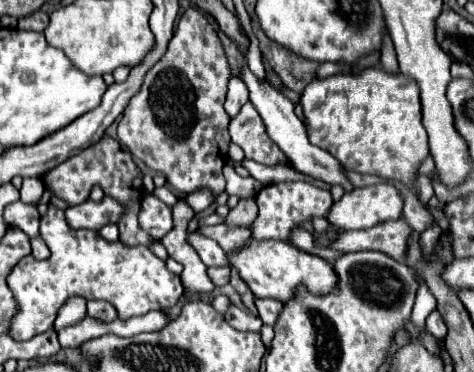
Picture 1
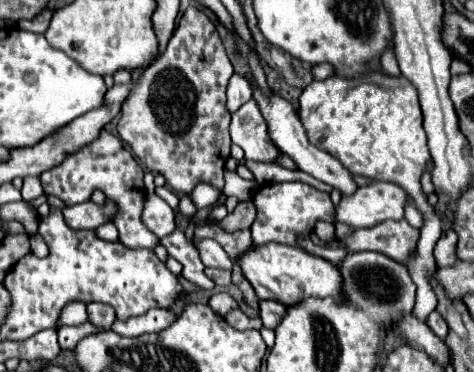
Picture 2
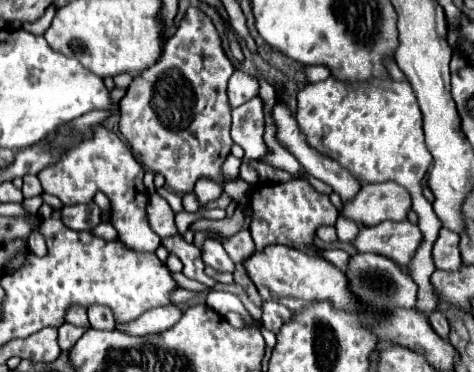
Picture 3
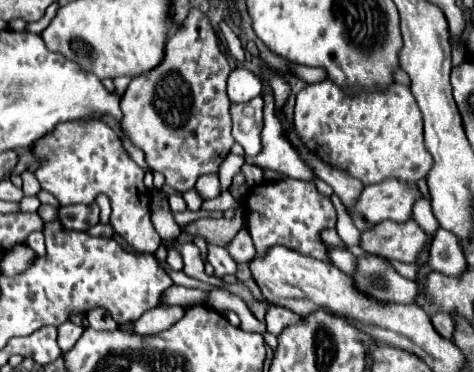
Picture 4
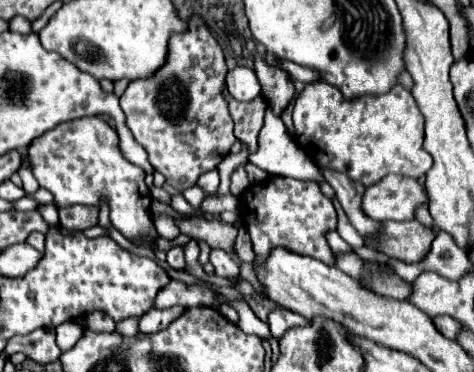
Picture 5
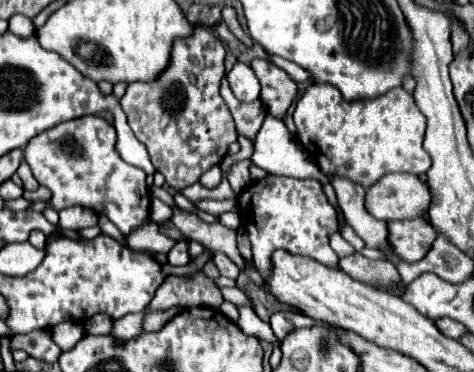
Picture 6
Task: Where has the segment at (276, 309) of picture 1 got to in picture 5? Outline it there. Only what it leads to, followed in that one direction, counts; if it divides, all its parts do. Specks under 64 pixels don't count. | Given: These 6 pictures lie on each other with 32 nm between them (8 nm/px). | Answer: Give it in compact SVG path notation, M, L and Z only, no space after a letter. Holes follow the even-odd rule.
M280 308L280 310L274 310L270 312L268 316L268 326L270 326L270 332L274 338L280 338L284 336L284 332L288 332L290 328L296 328L296 326L308 326L310 320L292 312L292 310L286 310L286 308Z

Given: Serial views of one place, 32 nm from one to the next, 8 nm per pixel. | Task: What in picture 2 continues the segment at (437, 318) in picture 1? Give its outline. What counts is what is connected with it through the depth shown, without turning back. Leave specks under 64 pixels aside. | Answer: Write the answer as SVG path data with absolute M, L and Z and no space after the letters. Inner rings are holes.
M432 312L428 318L426 318L426 324L430 326L430 330L436 334L436 336L440 336L442 340L446 338L446 334L448 334L448 324L446 324L446 320L440 316L440 312Z

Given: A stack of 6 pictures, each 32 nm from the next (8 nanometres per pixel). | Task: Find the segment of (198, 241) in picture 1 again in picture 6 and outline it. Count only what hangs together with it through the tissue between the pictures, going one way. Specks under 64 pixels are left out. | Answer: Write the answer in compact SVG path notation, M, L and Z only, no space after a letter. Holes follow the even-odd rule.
M216 252L216 254L212 254L212 260L214 260L214 264L218 266L218 270L220 270L222 276L228 276L228 278L232 278L232 280L238 278L240 270L238 270L238 266L236 266L236 264L226 256L226 254Z

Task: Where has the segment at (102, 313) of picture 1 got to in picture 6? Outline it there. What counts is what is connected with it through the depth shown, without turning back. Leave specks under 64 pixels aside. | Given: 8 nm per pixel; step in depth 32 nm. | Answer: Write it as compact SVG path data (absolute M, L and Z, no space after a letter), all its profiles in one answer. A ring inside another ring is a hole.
M92 316L92 320L86 320L84 328L86 328L88 334L94 334L94 336L108 334L110 328L112 328L112 318L108 318L108 316Z

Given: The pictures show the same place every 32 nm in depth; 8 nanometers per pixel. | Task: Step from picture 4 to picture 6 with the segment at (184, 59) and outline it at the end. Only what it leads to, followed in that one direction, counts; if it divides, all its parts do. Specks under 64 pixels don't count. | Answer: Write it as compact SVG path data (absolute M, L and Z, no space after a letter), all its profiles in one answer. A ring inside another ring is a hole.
M194 26L190 38L174 42L170 70L164 70L156 82L132 82L120 106L128 116L134 136L146 146L150 160L164 174L166 184L182 190L200 180L200 176L226 156L228 144L238 138L236 124L226 102L220 96L226 50L208 30Z

